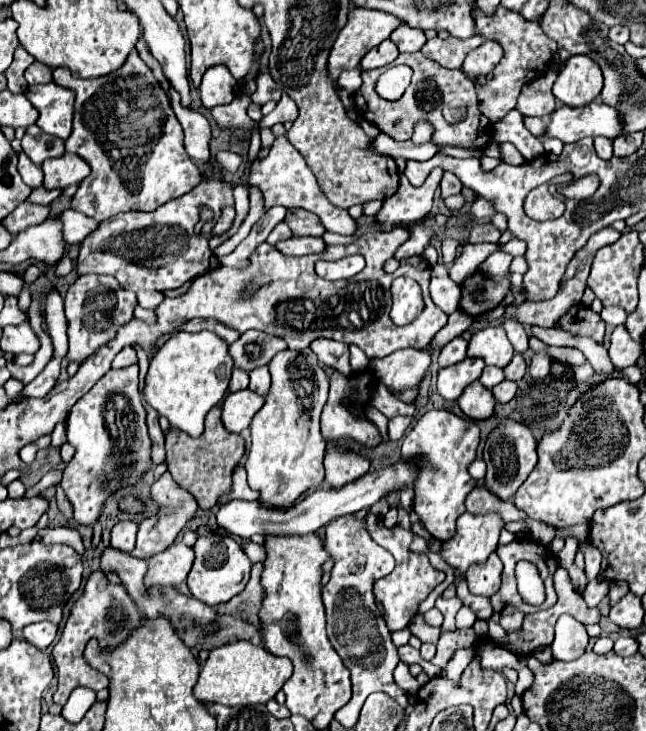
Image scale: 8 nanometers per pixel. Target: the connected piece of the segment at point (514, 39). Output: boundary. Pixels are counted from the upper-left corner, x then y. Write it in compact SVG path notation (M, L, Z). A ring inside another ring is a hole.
M473 5L473 15L475 15L477 31L485 39L497 41L505 51L503 59L493 69L493 77L477 93L477 101L479 101L481 113L491 123L495 123L501 117L505 117L511 109L515 109L515 103L517 103L521 87L525 83L529 83L531 79L535 79L537 75L541 75L541 71L547 71L549 61L557 55L557 43L543 33L539 23L529 23L521 15L517 15L515 11L509 11L509 9L501 7L501 5L495 9L493 15L485 15L485 13L481 13L477 9L477 5Z

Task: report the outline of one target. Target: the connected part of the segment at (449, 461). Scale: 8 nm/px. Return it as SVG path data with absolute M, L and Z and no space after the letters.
M445 409L425 413L413 427L413 431L403 439L401 459L415 459L419 465L419 473L413 481L413 509L427 531L439 541L451 539L455 535L455 521L465 513L465 497L477 485L477 481L467 473L467 465L475 459L477 445L479 427L475 425L475 421L457 417Z

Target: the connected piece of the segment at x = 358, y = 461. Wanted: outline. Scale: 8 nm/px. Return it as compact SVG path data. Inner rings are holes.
M331 445L325 453L325 481L331 487L343 487L345 483L365 475L369 471L369 457L353 453L347 447Z

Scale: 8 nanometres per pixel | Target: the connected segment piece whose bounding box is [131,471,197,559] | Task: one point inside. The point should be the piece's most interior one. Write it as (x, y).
(176, 506)

